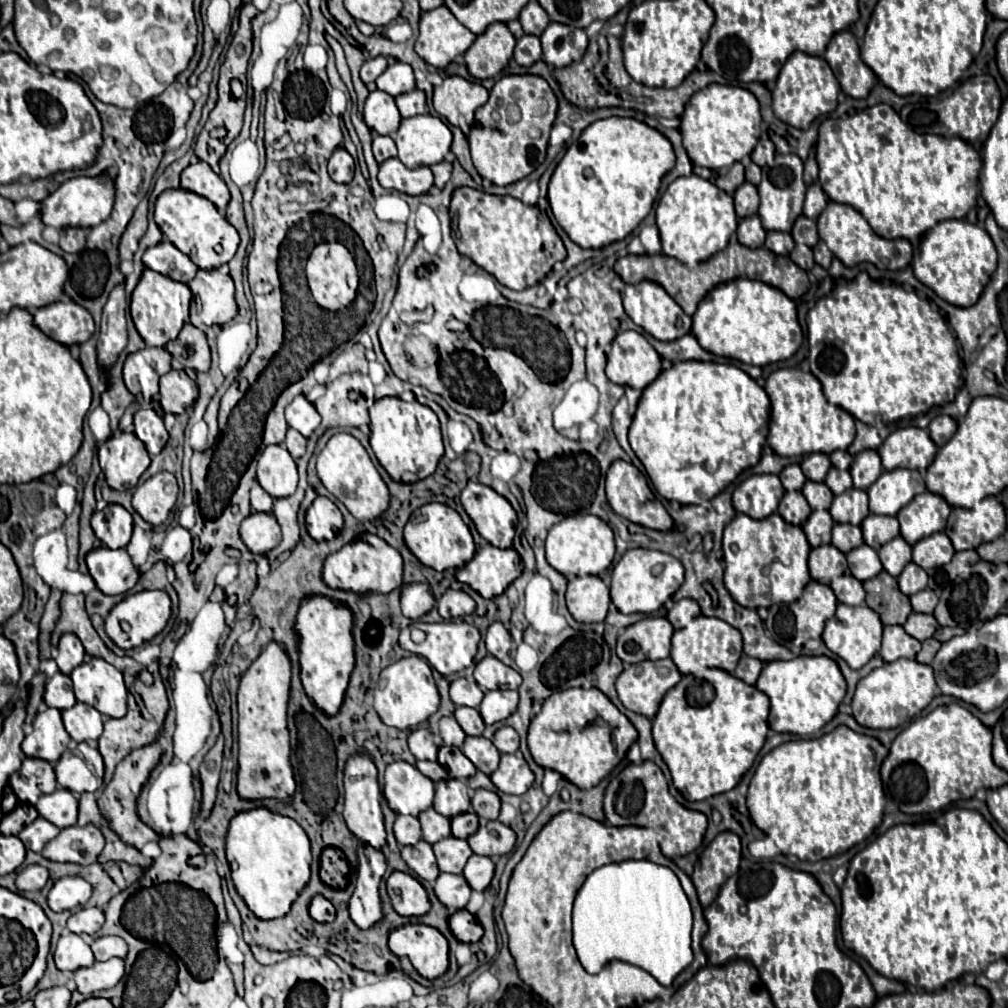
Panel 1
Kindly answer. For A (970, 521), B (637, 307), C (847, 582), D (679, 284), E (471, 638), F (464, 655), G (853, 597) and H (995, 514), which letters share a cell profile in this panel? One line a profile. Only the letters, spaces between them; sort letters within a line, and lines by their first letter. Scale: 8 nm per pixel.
A H
B
C G
D
E F

